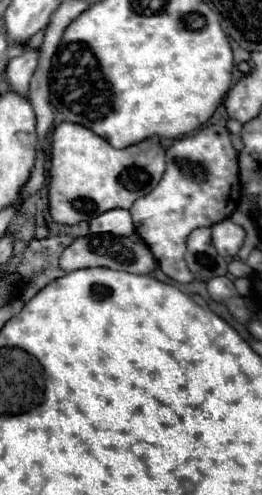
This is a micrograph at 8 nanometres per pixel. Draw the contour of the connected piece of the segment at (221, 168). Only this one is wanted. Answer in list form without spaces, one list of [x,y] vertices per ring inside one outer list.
[[[210,125],[204,127],[200,131],[196,131],[194,135],[176,139],[168,151],[166,151],[166,171],[160,179],[160,183],[156,185],[156,189],[152,189],[152,193],[140,197],[132,207],[132,219],[136,225],[136,233],[142,237],[142,241],[150,247],[152,255],[156,257],[160,269],[174,281],[178,283],[190,283],[196,279],[196,275],[190,271],[184,255],[186,255],[186,239],[188,235],[198,229],[198,227],[212,227],[214,223],[228,219],[240,201],[240,169],[238,169],[238,155],[232,147],[230,141],[230,133],[224,127],[218,125]]]

